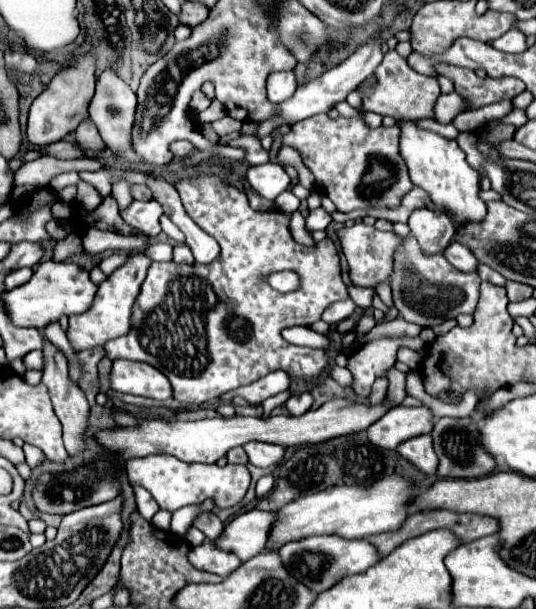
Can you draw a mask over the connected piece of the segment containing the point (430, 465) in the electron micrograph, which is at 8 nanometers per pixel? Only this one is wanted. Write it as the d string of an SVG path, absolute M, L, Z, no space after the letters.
M418 435L418 437L412 437L408 441L404 441L400 447L398 447L398 453L414 463L420 471L424 473L436 473L436 467L438 467L438 457L432 449L432 435Z

